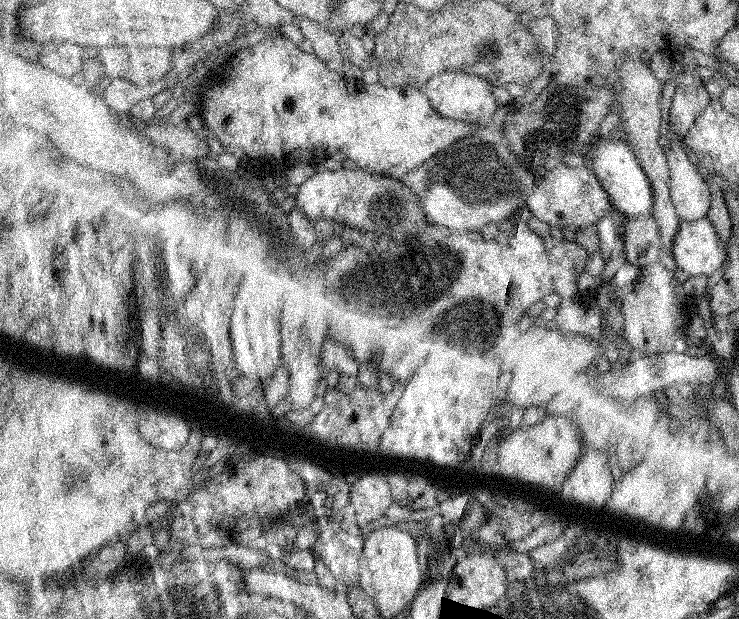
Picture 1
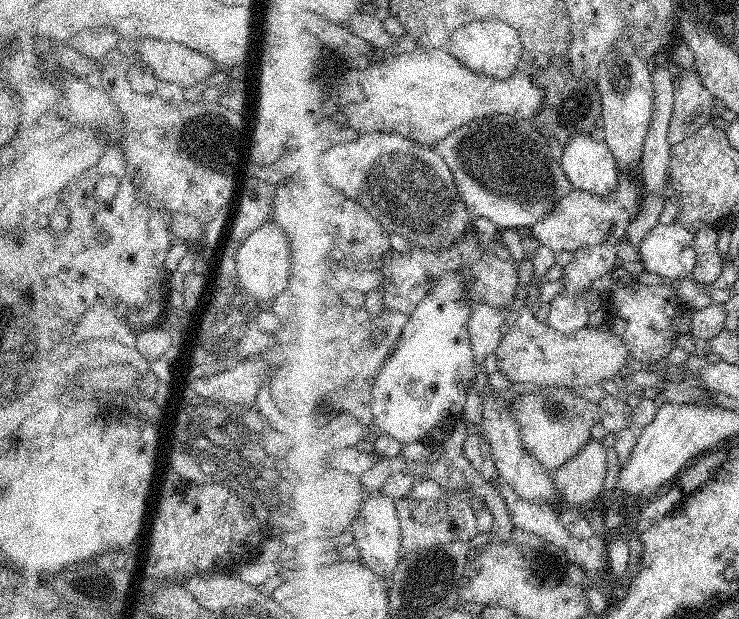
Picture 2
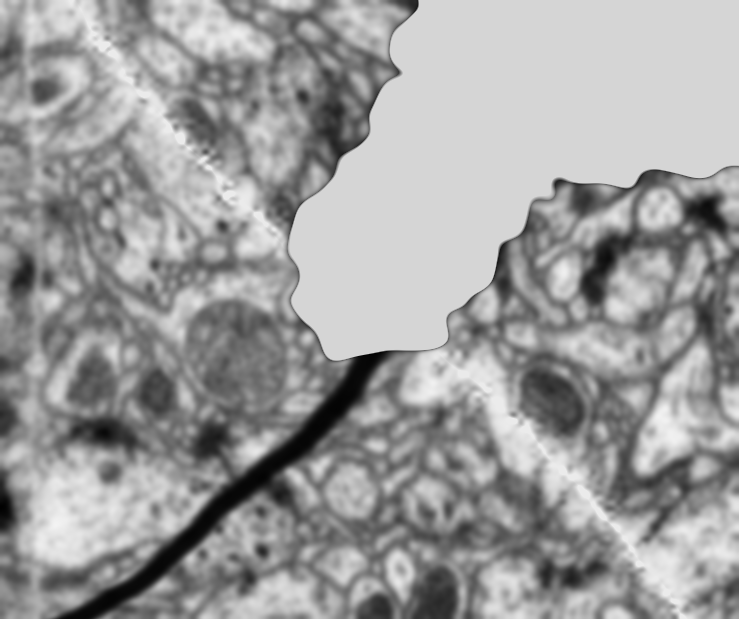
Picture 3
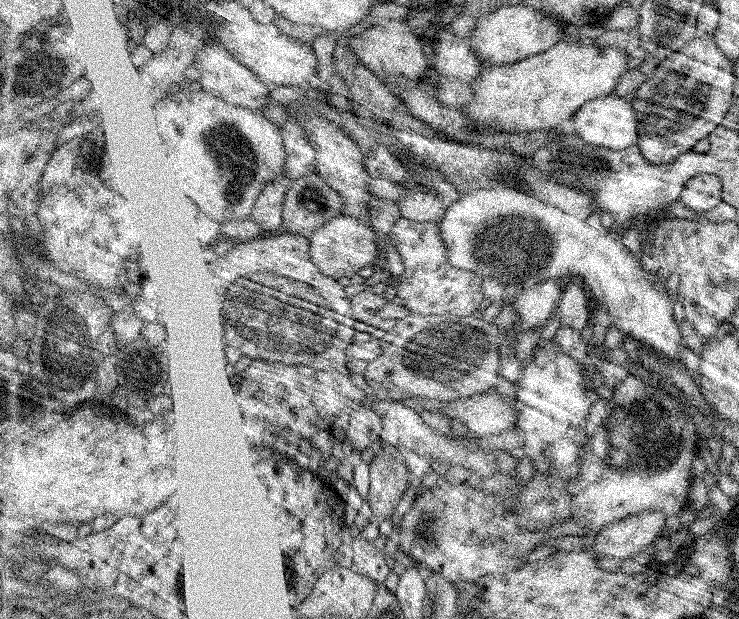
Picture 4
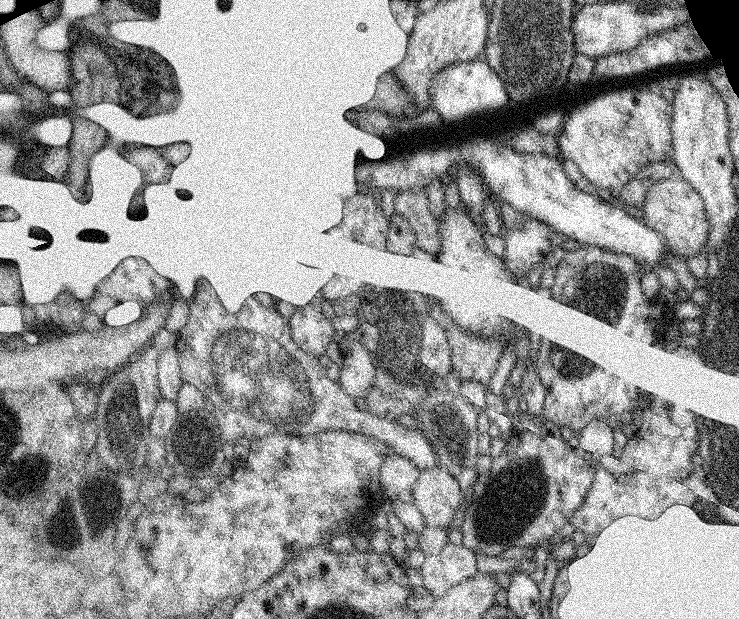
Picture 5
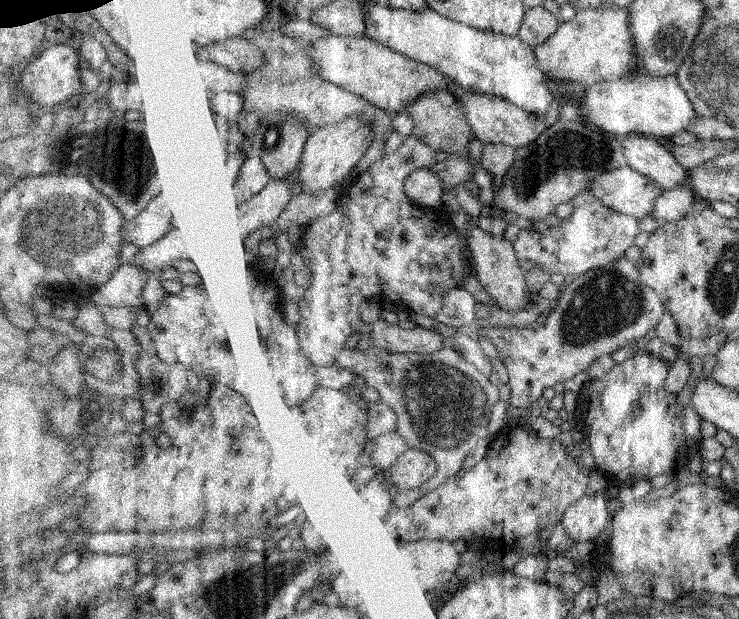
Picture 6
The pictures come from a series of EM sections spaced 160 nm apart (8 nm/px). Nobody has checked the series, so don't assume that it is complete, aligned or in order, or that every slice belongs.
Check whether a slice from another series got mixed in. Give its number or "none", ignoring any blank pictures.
none

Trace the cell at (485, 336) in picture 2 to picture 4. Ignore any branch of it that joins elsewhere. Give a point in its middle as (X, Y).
(575, 309)

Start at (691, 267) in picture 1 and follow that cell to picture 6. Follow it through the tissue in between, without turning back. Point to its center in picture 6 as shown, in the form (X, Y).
(651, 157)

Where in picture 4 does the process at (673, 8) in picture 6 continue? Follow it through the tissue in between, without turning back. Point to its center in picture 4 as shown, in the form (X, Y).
(684, 103)

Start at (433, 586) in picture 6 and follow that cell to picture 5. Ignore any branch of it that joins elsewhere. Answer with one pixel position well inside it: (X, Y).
(465, 605)

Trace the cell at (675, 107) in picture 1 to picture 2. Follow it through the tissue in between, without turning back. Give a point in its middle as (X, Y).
(693, 110)

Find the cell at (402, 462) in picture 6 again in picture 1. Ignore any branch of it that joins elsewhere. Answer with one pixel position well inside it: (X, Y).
(371, 497)

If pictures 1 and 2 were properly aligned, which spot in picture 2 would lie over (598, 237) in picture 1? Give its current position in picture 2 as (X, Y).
(581, 249)

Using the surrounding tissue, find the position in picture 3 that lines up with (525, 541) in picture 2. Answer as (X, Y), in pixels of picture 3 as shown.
(530, 558)

